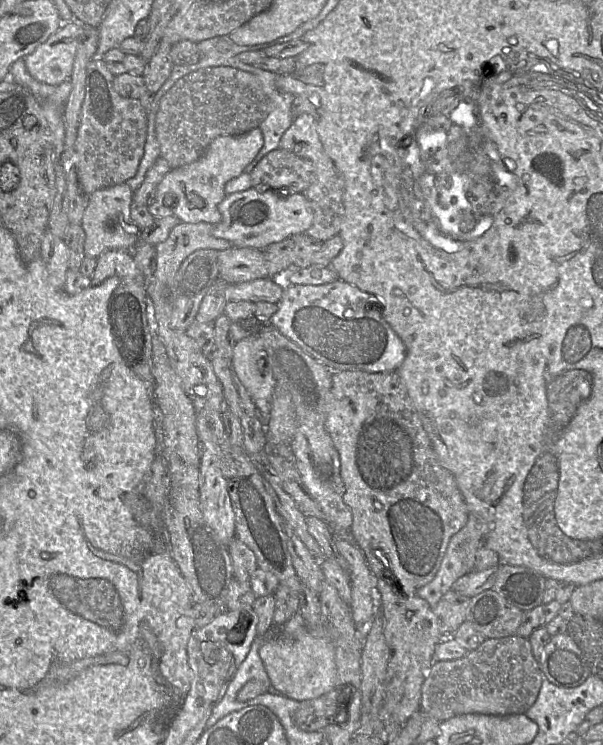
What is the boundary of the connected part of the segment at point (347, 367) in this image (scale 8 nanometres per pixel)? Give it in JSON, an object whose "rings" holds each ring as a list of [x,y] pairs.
{"rings":[[[343,280],[321,285],[286,284],[278,310],[270,325],[295,342],[316,361],[333,371],[363,371],[368,373],[396,371],[406,358],[406,347],[384,318],[384,308],[373,294]]]}

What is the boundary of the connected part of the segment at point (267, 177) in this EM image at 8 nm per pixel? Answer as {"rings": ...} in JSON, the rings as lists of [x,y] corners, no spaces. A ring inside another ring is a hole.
{"rings":[[[277,148],[258,162],[250,176],[252,187],[260,190],[287,189],[289,194],[302,193],[314,181],[314,167],[310,160]]]}

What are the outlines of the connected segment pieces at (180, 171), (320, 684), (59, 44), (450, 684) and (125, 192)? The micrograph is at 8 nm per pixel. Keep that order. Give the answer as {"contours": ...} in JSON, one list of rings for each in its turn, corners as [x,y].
{"contours":[[[[259,127],[241,135],[217,137],[209,145],[206,152],[195,162],[171,169],[161,180],[156,190],[155,199],[163,201],[166,194],[176,197],[173,213],[181,222],[206,222],[212,225],[222,219],[218,205],[226,197],[225,184],[244,172],[263,147],[264,138]]],[[[272,629],[260,638],[264,641],[259,648],[259,656],[263,661],[274,692],[296,701],[308,701],[321,697],[333,690],[337,690],[337,668],[335,652],[328,637],[315,637],[307,633],[298,639],[275,638],[279,630]]],[[[75,20],[64,22],[46,42],[24,57],[30,76],[39,83],[53,86],[69,81],[83,33],[83,24]]],[[[512,635],[503,638],[486,638],[473,651],[456,660],[434,661],[421,688],[421,710],[439,722],[463,714],[504,716],[525,714],[535,703],[544,675],[534,658],[529,639]]],[[[125,182],[97,190],[87,196],[82,227],[85,231],[85,257],[98,258],[108,250],[131,250],[140,241],[140,229],[131,219],[133,191]]]]}

